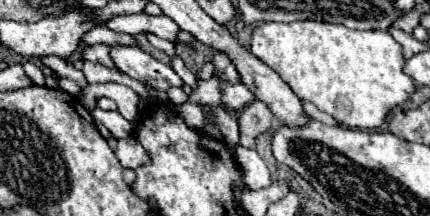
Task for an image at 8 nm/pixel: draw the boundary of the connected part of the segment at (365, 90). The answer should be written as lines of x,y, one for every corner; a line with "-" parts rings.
302,20
302,22
266,22
254,28
252,34
252,54
270,66
280,78
294,90
300,100
312,102
318,110
334,116
340,124
360,130
376,130
386,116
410,100
414,80
402,72
404,56
402,46
388,32
368,32
368,30
350,30
342,24
328,24
320,20

